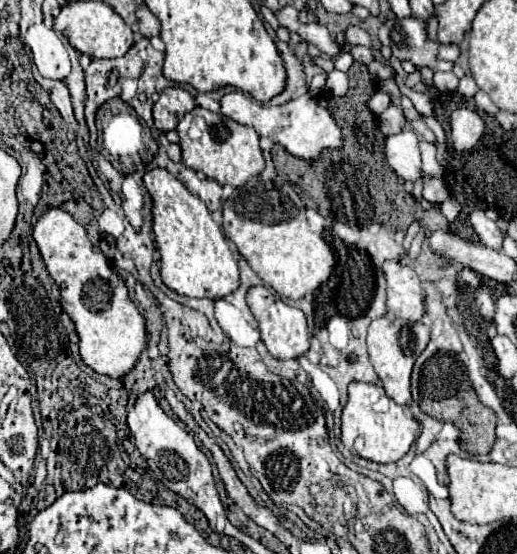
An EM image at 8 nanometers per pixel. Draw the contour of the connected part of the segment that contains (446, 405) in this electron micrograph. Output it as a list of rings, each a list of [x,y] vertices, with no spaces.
[[[437,352],[433,358],[429,358],[423,364],[423,372],[421,372],[421,400],[419,406],[425,414],[429,414],[431,418],[437,418],[441,422],[451,422],[461,430],[461,448],[471,452],[471,454],[487,454],[491,452],[497,436],[495,436],[495,428],[497,428],[497,414],[483,406],[469,382],[467,370],[463,366],[463,362],[451,354],[451,352]]]

